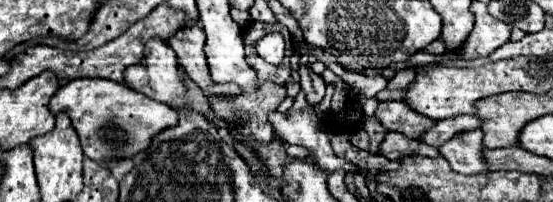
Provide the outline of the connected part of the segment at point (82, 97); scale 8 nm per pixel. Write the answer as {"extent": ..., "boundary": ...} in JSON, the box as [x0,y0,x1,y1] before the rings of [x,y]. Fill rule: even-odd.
{"extent":[50,78,178,164],"boundary":[[[78,78],[60,86],[50,100],[50,112],[68,112],[72,126],[76,128],[82,150],[90,160],[100,164],[114,158],[130,158],[148,148],[152,136],[176,124],[178,114],[144,94],[126,88],[122,82],[98,80],[98,78]]]}

